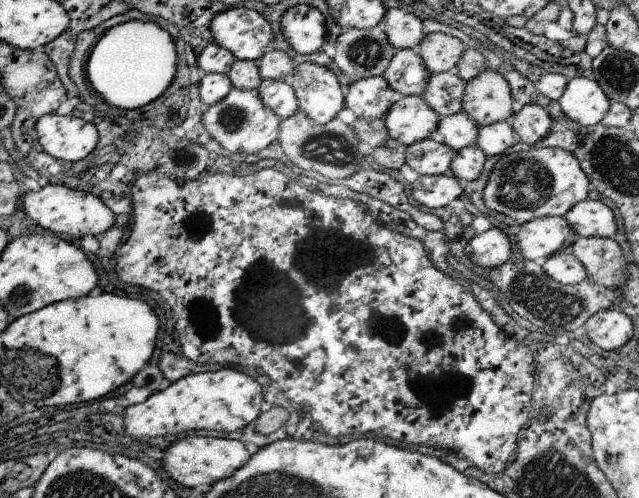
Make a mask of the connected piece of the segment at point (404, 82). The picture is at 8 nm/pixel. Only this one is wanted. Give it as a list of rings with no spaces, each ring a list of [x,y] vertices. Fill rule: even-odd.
[[[407,48],[398,49],[382,76],[402,96],[422,96],[430,74],[418,50]]]

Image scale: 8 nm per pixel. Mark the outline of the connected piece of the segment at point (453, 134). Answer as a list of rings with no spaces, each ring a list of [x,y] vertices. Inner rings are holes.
[[[464,110],[439,117],[434,136],[455,151],[475,144],[479,125]]]

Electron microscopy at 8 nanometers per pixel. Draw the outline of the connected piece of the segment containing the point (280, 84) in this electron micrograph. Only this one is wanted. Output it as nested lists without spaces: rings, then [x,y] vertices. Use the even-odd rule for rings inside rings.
[[[262,79],[257,91],[265,107],[282,120],[291,117],[299,108],[295,90],[284,80]]]

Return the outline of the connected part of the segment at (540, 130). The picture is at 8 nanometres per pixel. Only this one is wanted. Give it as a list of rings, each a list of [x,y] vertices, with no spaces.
[[[525,104],[516,110],[510,120],[515,135],[519,142],[536,144],[538,140],[546,140],[552,126],[549,112],[546,112],[539,104]]]

